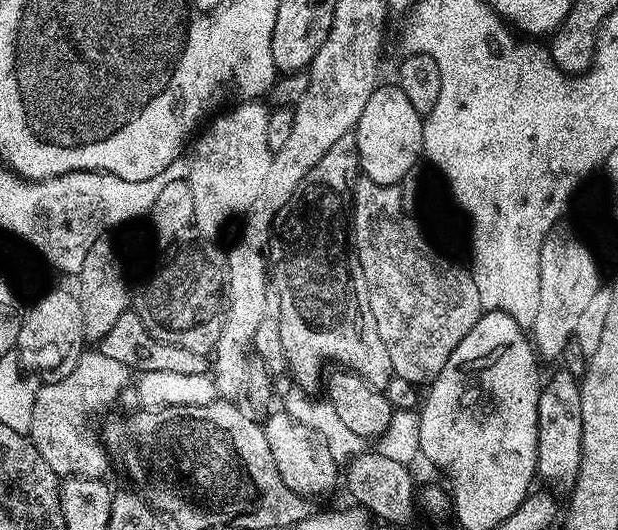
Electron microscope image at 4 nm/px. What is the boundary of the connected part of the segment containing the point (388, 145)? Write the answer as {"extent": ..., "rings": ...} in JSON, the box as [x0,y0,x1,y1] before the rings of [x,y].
{"extent":[353,85,424,187],"rings":[[[398,85],[376,86],[369,101],[365,101],[365,110],[361,112],[353,132],[362,178],[390,187],[402,184],[414,172],[411,170],[414,169],[415,162],[423,155],[424,126],[424,116],[413,109]]]}

